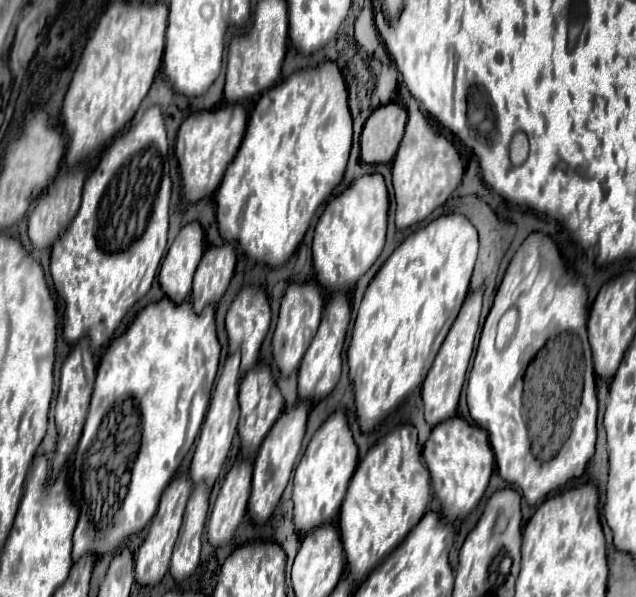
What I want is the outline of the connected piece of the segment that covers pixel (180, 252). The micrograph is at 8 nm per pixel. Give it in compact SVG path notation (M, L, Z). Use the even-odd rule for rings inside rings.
M189 222L173 240L159 272L161 290L171 302L183 302L191 294L193 272L203 254L203 228Z

